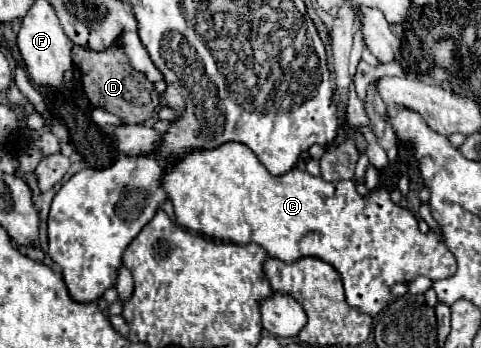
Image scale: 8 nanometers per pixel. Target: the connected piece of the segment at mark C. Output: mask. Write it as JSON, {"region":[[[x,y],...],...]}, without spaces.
{"region":[[[223,144],[213,152],[191,152],[165,174],[165,192],[171,196],[177,224],[191,232],[239,246],[249,242],[259,244],[271,258],[285,264],[293,264],[307,256],[331,264],[343,280],[347,304],[357,308],[361,314],[377,316],[387,306],[391,286],[395,284],[411,284],[417,276],[443,280],[457,272],[457,260],[445,244],[443,230],[429,230],[427,234],[419,232],[417,218],[411,210],[395,204],[387,188],[377,186],[375,190],[369,190],[369,194],[361,196],[353,180],[325,182],[321,176],[311,176],[297,168],[285,176],[271,176],[257,156],[245,148],[245,144]]]}

